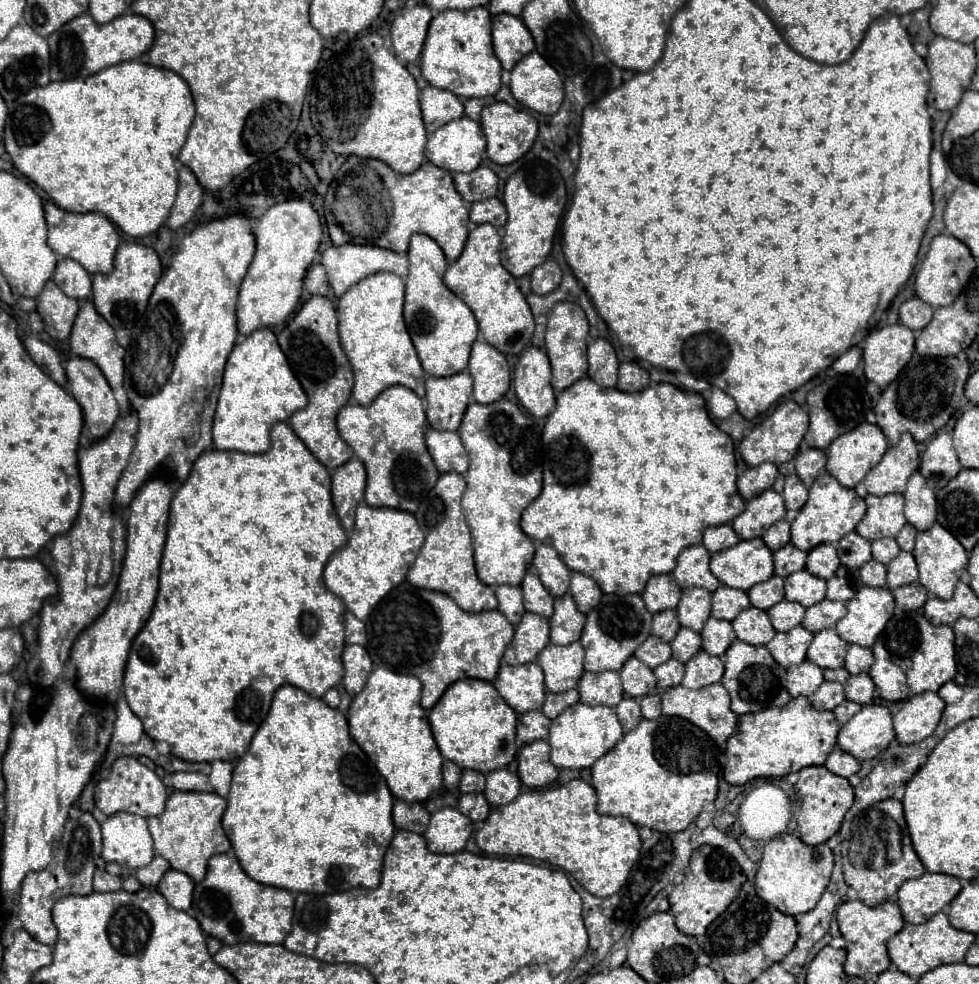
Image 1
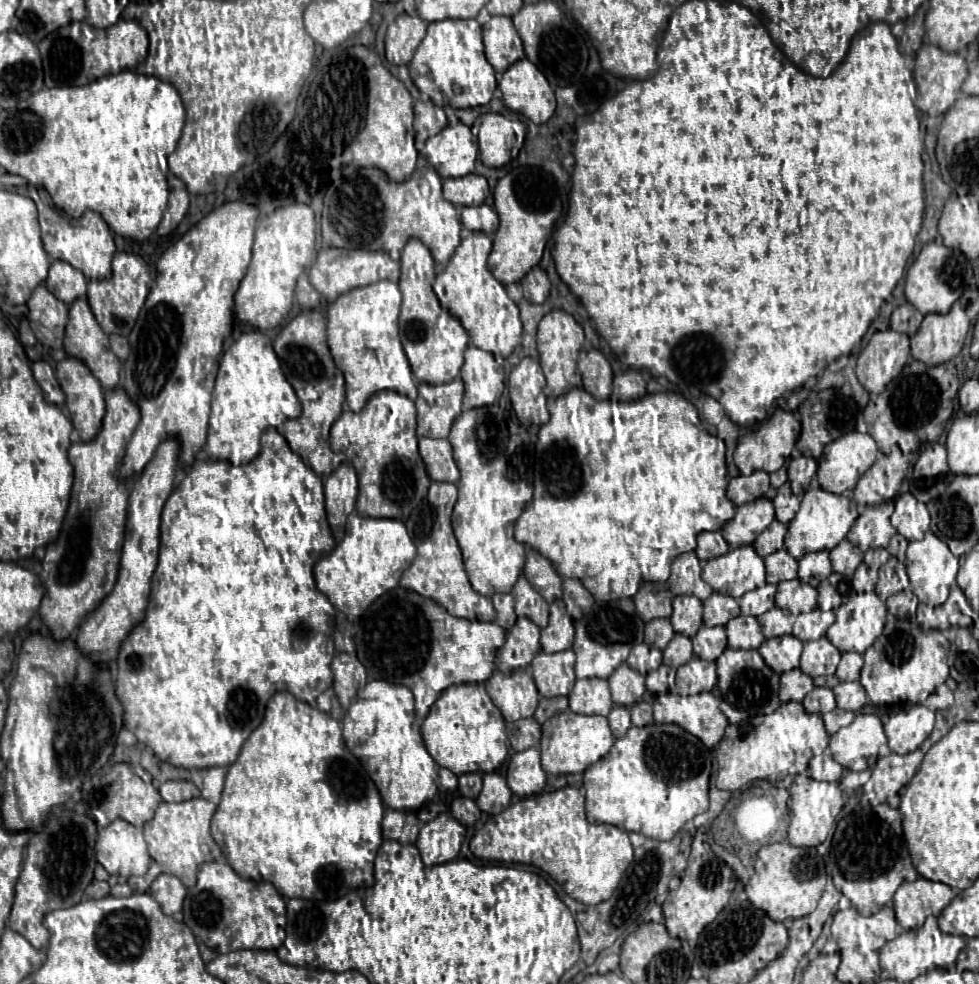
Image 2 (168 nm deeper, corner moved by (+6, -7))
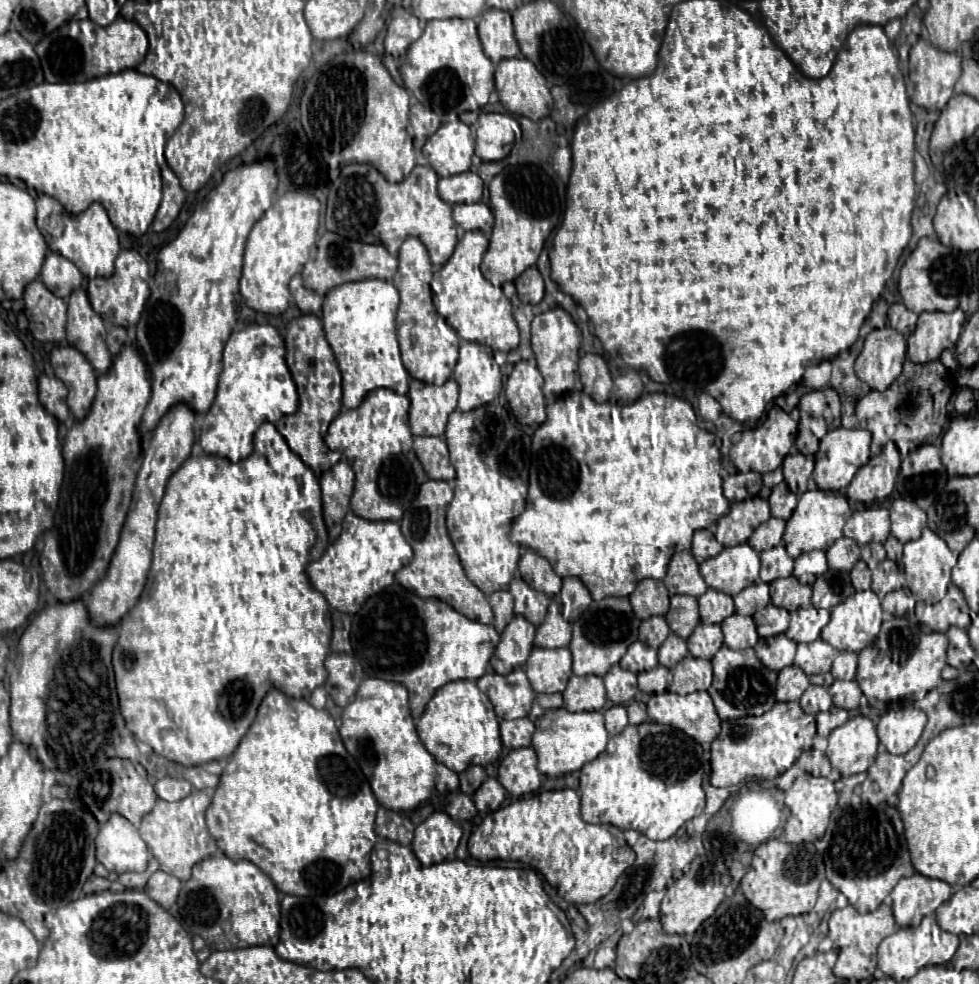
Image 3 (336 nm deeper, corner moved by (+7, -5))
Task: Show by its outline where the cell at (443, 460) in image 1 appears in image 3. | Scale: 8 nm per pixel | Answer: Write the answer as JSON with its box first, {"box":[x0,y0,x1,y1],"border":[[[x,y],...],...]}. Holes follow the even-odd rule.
{"box":[414,437,456,483],"border":[[[414,437],[414,451],[430,479],[448,483],[456,479],[444,437]]]}

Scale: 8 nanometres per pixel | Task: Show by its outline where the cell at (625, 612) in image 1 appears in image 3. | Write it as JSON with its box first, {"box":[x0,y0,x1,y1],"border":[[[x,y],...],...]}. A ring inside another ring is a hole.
{"box":[570,597,640,677],"border":[[[606,597],[600,603],[590,605],[578,621],[574,621],[574,633],[570,651],[574,657],[574,675],[600,675],[604,677],[612,665],[616,665],[626,653],[628,645],[638,639],[640,619],[634,615],[628,597]]]}

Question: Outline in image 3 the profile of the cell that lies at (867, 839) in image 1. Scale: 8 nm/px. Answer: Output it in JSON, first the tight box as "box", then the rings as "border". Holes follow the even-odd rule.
{"box":[824,803,916,913],"border":[[[880,803],[878,807],[846,809],[838,819],[832,845],[824,853],[824,863],[826,879],[842,891],[850,905],[860,913],[876,911],[902,877],[916,873],[910,863],[900,813],[888,803]]]}

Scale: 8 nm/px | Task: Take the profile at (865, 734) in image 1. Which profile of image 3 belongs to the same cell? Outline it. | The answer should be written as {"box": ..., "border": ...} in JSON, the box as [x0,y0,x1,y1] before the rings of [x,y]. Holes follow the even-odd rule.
{"box":[826,715,878,777],"border":[[[864,715],[848,718],[848,721],[832,731],[828,737],[826,755],[842,777],[864,773],[876,759],[878,735],[872,719]]]}

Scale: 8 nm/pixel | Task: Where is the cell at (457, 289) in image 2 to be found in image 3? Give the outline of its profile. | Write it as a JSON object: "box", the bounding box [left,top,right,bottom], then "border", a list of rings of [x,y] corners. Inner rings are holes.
{"box":[432,231,520,351],"border":[[[468,231],[456,245],[452,257],[440,271],[432,277],[432,293],[434,293],[434,305],[436,311],[450,321],[450,325],[456,329],[456,333],[472,343],[486,345],[490,349],[498,351],[512,351],[518,347],[520,335],[518,325],[512,315],[512,303],[504,295],[502,285],[494,287],[488,279],[484,279],[480,271],[482,257],[488,249],[488,239],[482,235],[482,231]]]}

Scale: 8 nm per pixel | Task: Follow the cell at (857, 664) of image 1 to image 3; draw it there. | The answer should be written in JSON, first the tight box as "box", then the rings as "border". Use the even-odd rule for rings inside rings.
{"box":[832,651,858,679],"border":[[[840,651],[832,663],[832,675],[834,679],[854,679],[856,675],[856,663],[858,663],[858,653],[850,651]]]}

